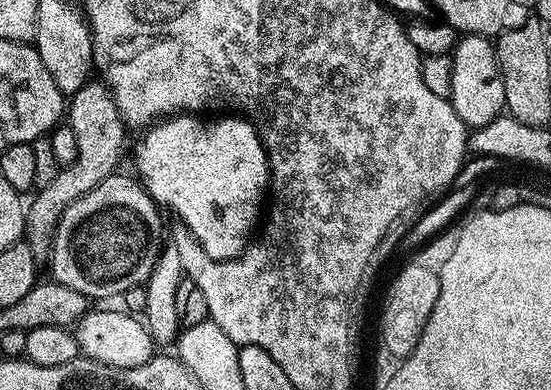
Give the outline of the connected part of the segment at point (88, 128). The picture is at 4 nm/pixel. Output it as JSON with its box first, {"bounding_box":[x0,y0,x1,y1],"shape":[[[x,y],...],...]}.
{"bounding_box":[23,79,125,262],"shape":[[[89,79],[88,83],[82,86],[82,90],[78,90],[67,101],[66,122],[74,130],[74,139],[78,142],[78,158],[63,165],[58,178],[54,178],[50,186],[39,189],[31,197],[32,204],[30,200],[26,208],[23,239],[27,240],[30,250],[34,250],[34,258],[38,262],[47,261],[51,257],[56,227],[66,206],[82,198],[82,194],[94,190],[98,182],[113,175],[119,169],[116,167],[119,166],[120,155],[124,152],[125,122],[120,116],[112,92],[107,84],[99,79]]]}

